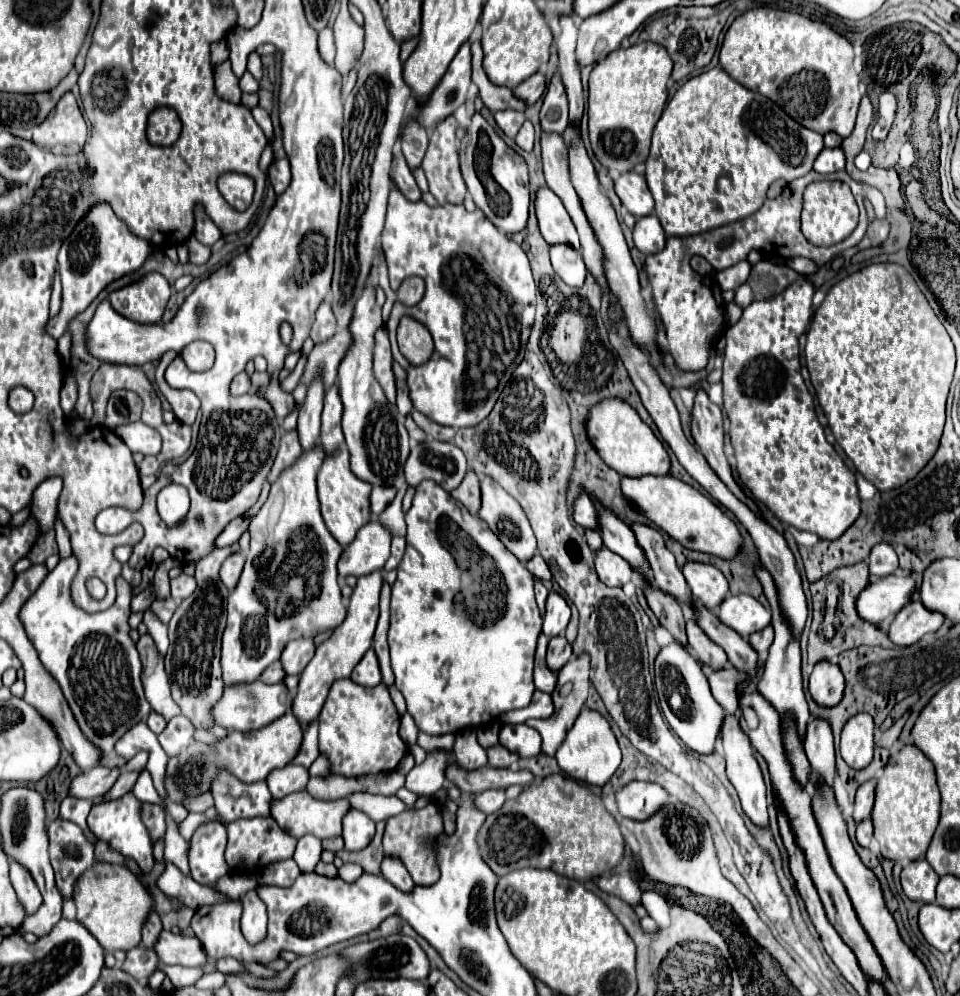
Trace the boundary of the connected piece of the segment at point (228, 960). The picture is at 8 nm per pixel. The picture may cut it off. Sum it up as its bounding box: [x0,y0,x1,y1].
[217,956,243,974]

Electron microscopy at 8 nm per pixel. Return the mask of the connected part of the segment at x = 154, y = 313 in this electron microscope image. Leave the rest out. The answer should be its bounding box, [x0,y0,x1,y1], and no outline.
[109,272,171,322]

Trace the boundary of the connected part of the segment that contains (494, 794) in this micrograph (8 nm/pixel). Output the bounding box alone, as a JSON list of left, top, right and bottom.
[475,790,505,814]

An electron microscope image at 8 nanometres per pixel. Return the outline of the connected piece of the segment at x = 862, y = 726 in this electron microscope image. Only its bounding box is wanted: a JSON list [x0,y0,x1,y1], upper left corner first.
[841,714,873,768]

